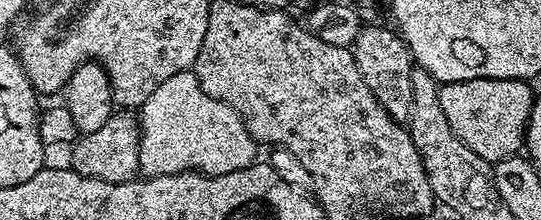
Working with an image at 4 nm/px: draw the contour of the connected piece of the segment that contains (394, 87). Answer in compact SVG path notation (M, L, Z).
M378 24L359 27L358 36L352 45L356 70L364 78L364 86L372 90L376 102L388 110L391 118L399 122L409 121L412 110L412 70L415 64L410 48L402 41L393 27L381 28Z

